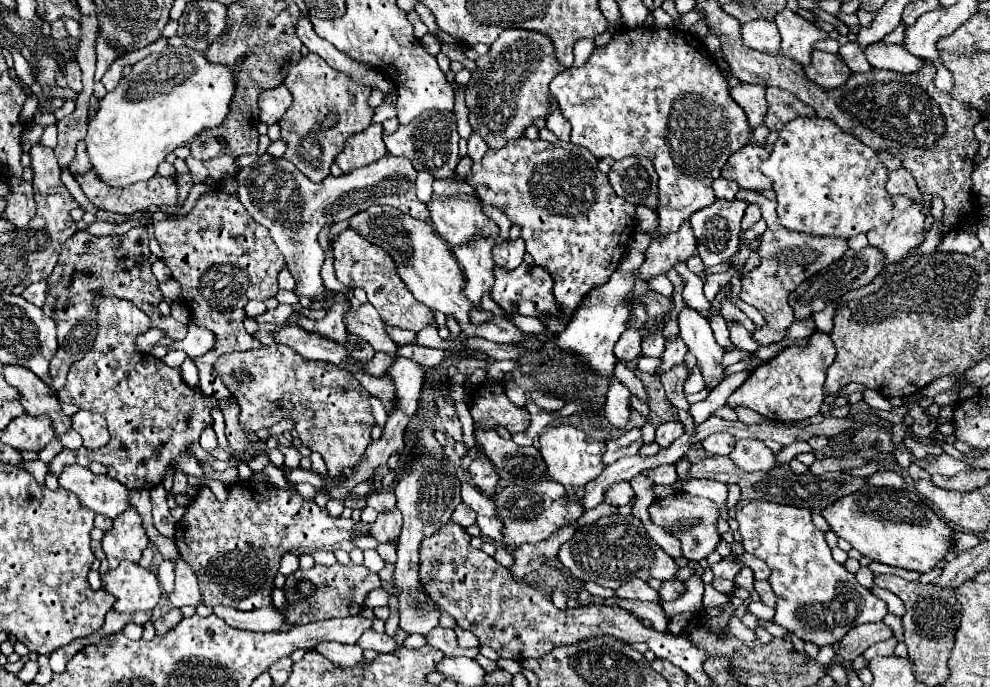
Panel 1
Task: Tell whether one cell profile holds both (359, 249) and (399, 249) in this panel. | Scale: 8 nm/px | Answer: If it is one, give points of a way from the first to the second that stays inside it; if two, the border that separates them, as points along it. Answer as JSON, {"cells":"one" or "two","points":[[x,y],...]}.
{"cells":"two","points":[[349,228],[359,233],[366,241],[382,247],[382,249],[385,249],[390,254],[400,279],[404,281],[406,287],[408,287],[418,301]]}

